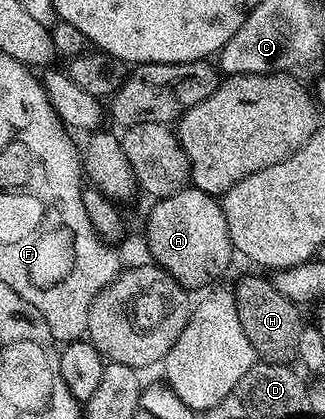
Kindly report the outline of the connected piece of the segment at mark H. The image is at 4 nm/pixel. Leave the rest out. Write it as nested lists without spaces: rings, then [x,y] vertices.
[[[257,275],[261,276],[243,277],[233,292],[233,297],[237,303],[239,322],[251,342],[254,353],[262,361],[271,364],[284,364],[292,361],[297,354],[303,327],[302,309],[293,304],[291,298],[279,294],[268,275]]]

